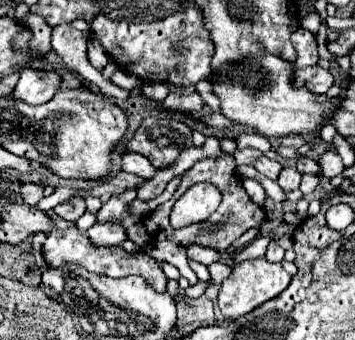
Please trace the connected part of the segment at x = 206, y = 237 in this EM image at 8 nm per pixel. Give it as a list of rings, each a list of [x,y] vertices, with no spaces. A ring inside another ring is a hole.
[[[224,154],[222,158],[216,158],[216,160],[208,158],[208,160],[196,162],[196,164],[184,174],[184,178],[182,178],[182,182],[180,182],[176,194],[174,194],[168,202],[160,204],[152,214],[148,214],[148,216],[144,218],[144,226],[146,226],[148,234],[150,234],[154,240],[162,238],[162,234],[164,234],[166,240],[172,240],[172,242],[176,242],[176,244],[180,244],[180,246],[202,244],[202,246],[210,246],[210,248],[216,248],[216,250],[222,252],[222,250],[226,250],[236,238],[240,238],[246,230],[250,230],[250,228],[254,228],[254,226],[260,226],[264,220],[266,220],[266,210],[262,208],[262,214],[260,214],[260,206],[256,206],[256,204],[250,200],[250,196],[246,194],[246,190],[242,188],[242,178],[236,174],[235,159],[232,158],[230,154]],[[206,180],[207,182],[215,181],[215,186],[222,194],[222,202],[220,202],[218,210],[216,210],[208,220],[204,220],[204,222],[192,224],[192,226],[188,226],[188,228],[184,228],[184,230],[174,230],[174,228],[170,226],[170,222],[168,222],[174,202],[176,202],[190,186],[199,182],[206,182]]]

